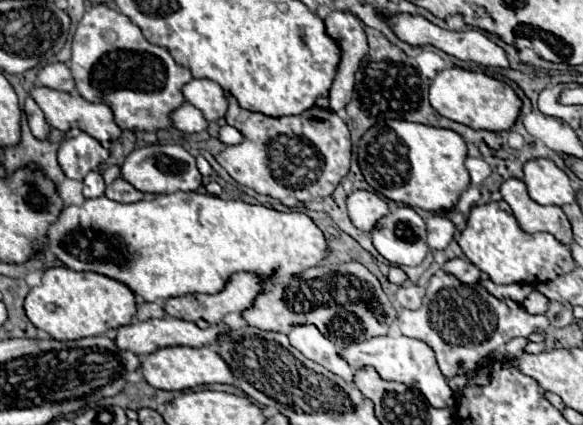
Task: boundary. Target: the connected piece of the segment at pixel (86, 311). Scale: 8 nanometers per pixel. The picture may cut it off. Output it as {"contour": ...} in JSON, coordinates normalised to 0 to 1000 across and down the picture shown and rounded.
{"contour":[[[94,626],[74,640],[70,668],[57,673],[39,711],[46,748],[67,772],[77,776],[94,800],[136,800],[146,791],[173,791],[187,776],[201,776],[218,767],[221,753],[232,744],[232,692],[208,664],[180,654],[163,640],[129,640],[111,626]]]}

